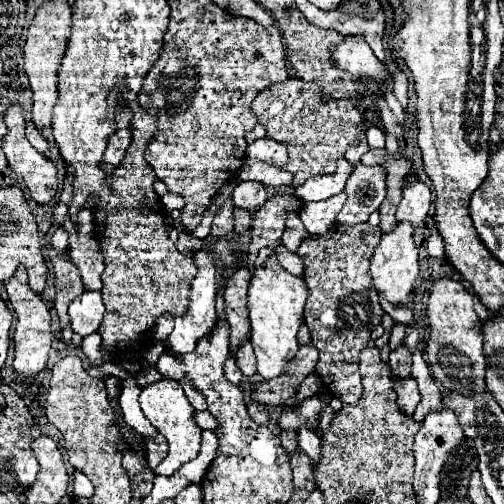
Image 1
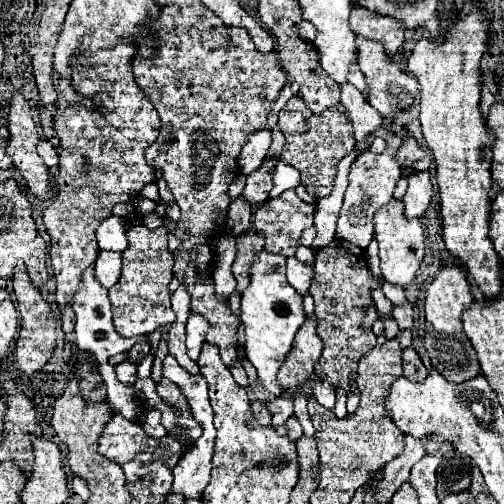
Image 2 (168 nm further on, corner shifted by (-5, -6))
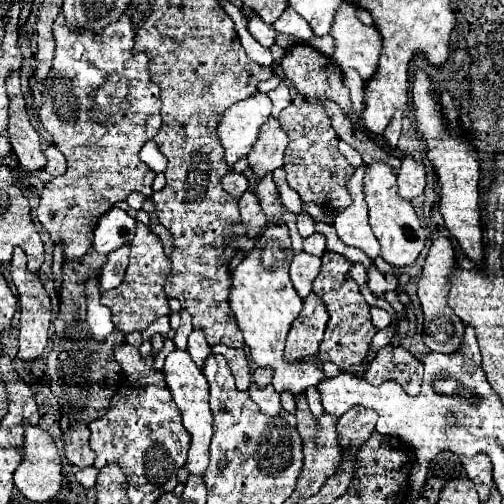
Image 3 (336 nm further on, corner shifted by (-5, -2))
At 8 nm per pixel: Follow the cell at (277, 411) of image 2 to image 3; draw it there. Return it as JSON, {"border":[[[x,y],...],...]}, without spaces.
{"border":[[[250,385],[248,393],[250,393],[252,401],[260,407],[260,411],[264,411],[264,413],[270,415],[270,417],[278,417],[278,415],[280,415],[280,411],[282,411],[280,393],[278,393],[272,385],[266,385],[266,387]]]}

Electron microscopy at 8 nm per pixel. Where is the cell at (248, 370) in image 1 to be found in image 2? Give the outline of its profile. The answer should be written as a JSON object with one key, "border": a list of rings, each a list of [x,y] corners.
{"border":[[[234,361],[232,367],[228,367],[228,369],[230,369],[232,377],[234,377],[234,380],[240,387],[246,387],[248,385],[248,377],[246,377],[246,371],[244,371],[244,367],[242,367],[240,361]]]}

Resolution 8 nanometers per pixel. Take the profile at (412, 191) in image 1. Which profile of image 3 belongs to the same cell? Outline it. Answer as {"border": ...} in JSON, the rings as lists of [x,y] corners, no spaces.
{"border":[[[406,155],[402,159],[402,169],[398,173],[398,195],[406,201],[412,201],[414,197],[424,193],[424,181],[426,181],[424,165],[418,163],[414,157]]]}

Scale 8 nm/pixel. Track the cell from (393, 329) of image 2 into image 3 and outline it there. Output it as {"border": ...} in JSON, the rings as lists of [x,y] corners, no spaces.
{"border":[[[374,265],[368,269],[368,287],[376,297],[382,297],[386,291],[396,291],[398,277],[396,275],[382,275]]]}

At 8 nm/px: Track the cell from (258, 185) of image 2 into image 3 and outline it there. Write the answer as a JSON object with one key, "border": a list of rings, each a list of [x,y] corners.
{"border":[[[270,117],[262,127],[260,127],[260,137],[254,145],[254,149],[248,153],[248,163],[256,179],[260,181],[266,173],[282,167],[282,157],[284,149],[288,145],[288,135],[280,127],[278,119]]]}

